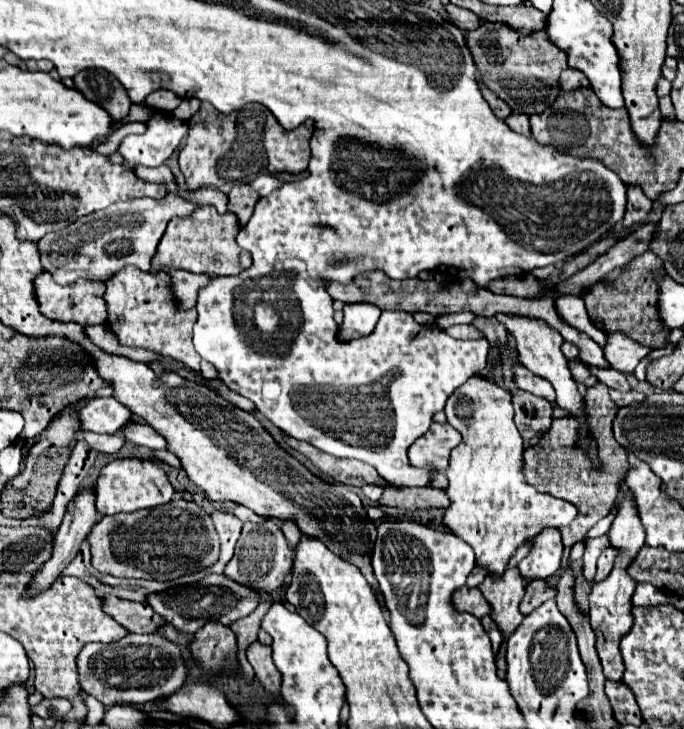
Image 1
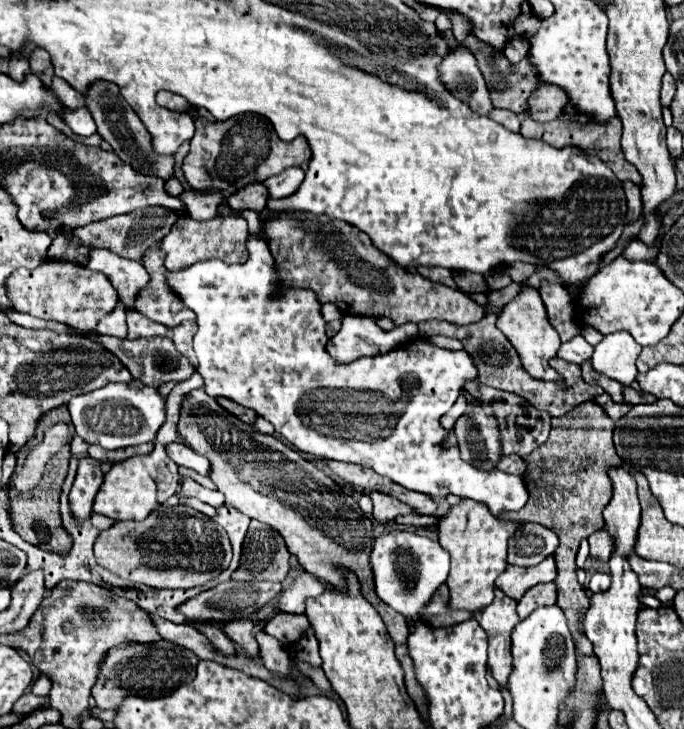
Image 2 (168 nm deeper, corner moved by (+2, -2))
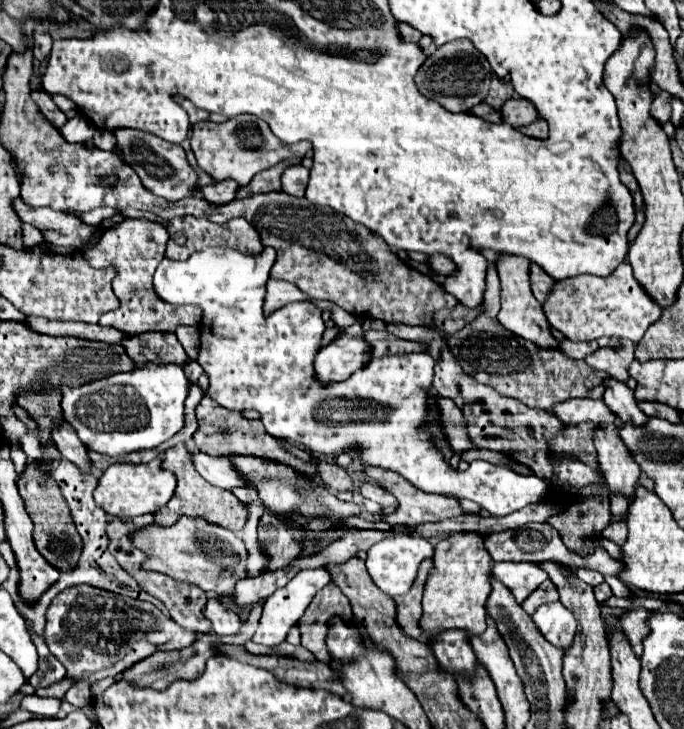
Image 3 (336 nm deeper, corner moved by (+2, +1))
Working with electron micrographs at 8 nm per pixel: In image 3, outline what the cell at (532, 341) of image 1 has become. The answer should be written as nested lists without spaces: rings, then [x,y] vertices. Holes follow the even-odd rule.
[[[501,255],[495,261],[497,273],[499,273],[499,281],[501,281],[501,311],[499,311],[499,323],[515,333],[517,337],[529,339],[541,347],[557,347],[551,331],[549,331],[549,323],[547,317],[543,313],[541,303],[533,297],[531,293],[531,283],[529,283],[529,259],[525,257],[517,257],[517,255]]]

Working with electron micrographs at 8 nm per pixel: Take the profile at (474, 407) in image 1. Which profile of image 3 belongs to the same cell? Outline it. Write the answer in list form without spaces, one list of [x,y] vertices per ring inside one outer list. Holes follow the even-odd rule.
[[[453,533],[449,539],[435,545],[433,569],[429,571],[423,593],[423,615],[419,619],[427,641],[437,639],[445,629],[465,629],[469,637],[485,631],[485,601],[491,591],[489,571],[491,557],[483,547],[481,533]]]

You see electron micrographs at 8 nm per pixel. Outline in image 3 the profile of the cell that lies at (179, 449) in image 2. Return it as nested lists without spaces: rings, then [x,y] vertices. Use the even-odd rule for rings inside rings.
[[[195,453],[193,465],[215,487],[221,487],[221,489],[251,487],[247,481],[243,481],[243,477],[237,473],[237,469],[233,469],[229,457],[209,457],[205,453]]]

